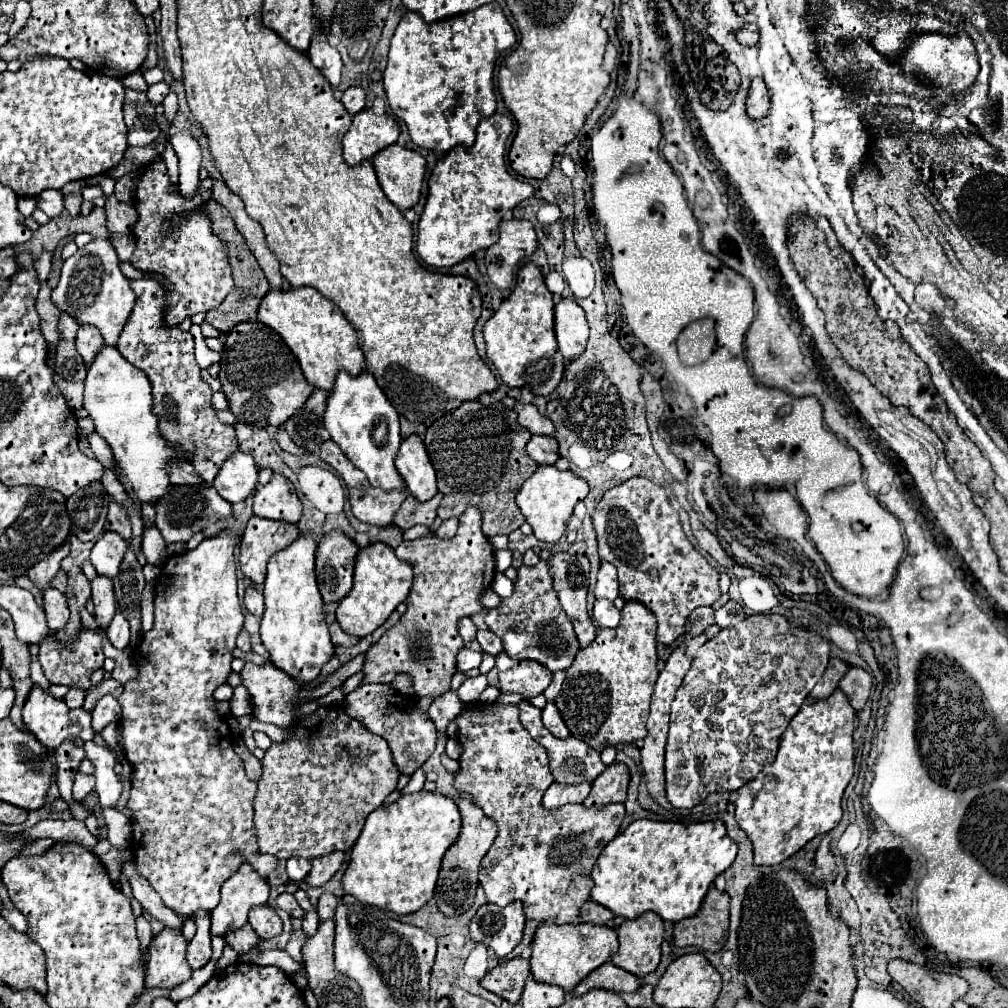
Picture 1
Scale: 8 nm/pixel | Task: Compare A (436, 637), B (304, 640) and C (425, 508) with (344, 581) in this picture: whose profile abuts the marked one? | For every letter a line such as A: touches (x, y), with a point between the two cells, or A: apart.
A: apart
B: touches (316, 576)
C: apart

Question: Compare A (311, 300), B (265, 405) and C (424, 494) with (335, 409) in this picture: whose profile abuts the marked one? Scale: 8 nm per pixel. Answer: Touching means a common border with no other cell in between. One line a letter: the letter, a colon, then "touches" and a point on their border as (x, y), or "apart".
A: touches (348, 373)
B: apart
C: touches (397, 468)

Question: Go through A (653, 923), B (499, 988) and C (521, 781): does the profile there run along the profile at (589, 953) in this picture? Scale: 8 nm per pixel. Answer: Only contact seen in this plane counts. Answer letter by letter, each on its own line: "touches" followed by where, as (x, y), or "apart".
A: touches (618, 943)
B: touches (529, 968)
C: touches (556, 923)

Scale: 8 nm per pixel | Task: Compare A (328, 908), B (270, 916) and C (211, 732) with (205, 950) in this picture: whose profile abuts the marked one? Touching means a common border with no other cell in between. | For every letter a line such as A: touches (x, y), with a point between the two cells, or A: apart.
A: apart
B: apart
C: touches (198, 910)

